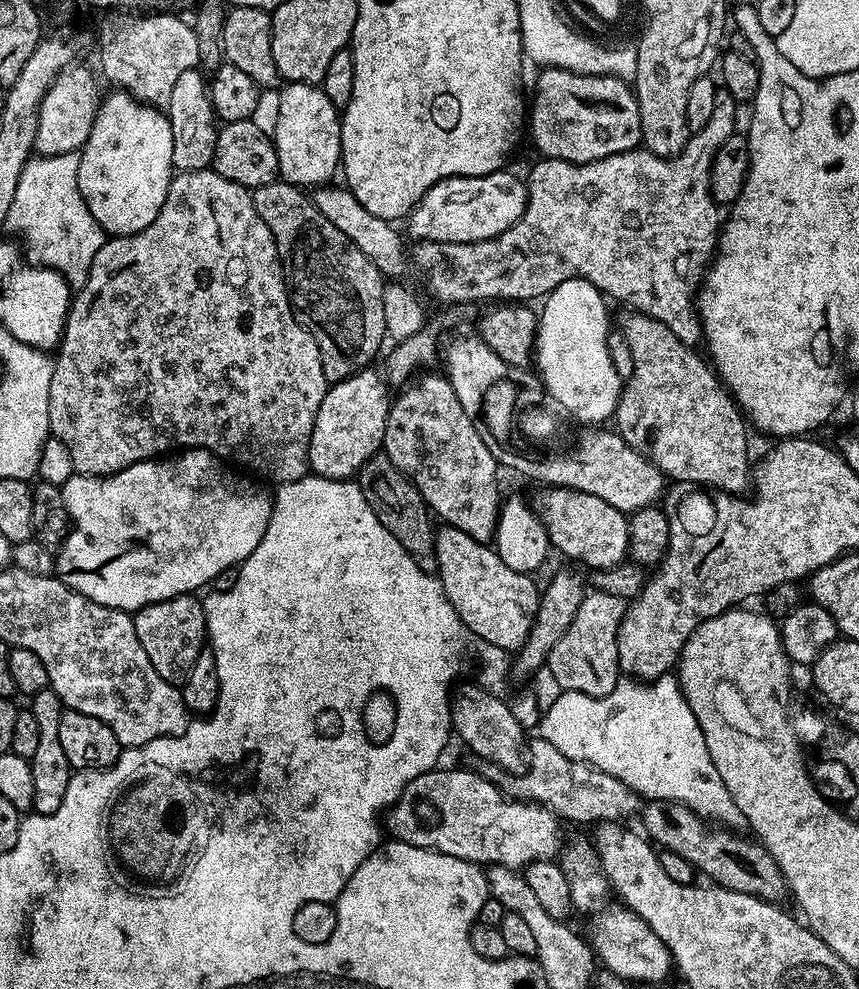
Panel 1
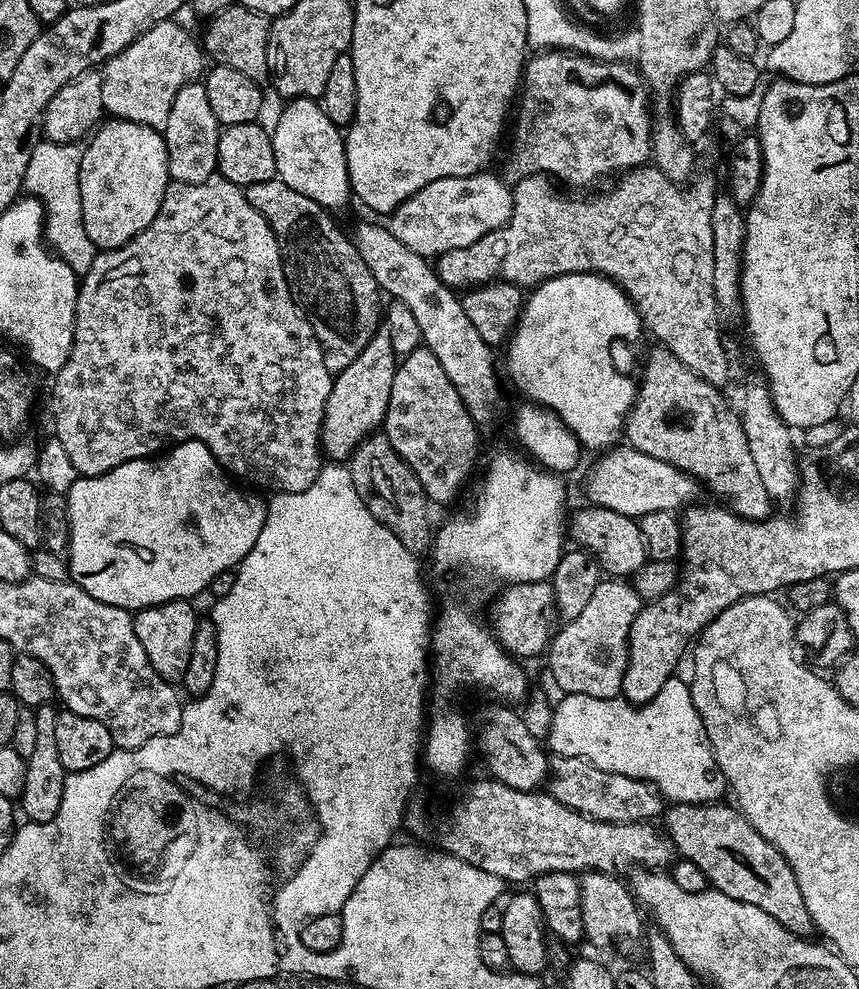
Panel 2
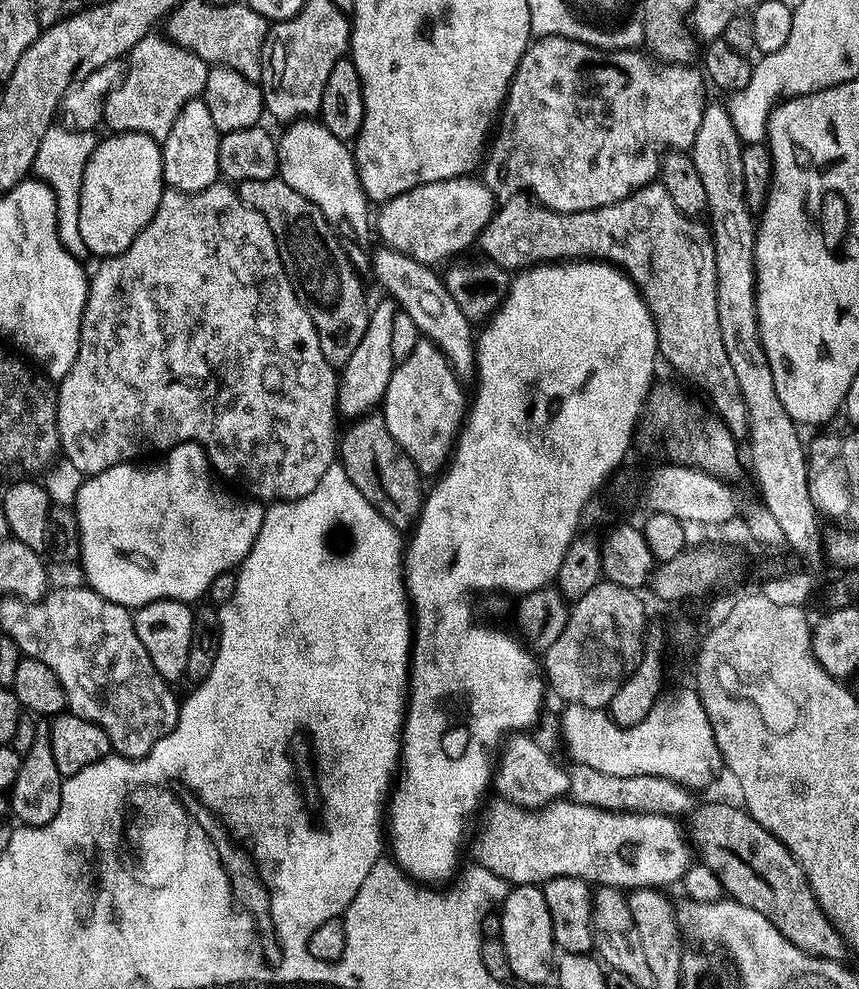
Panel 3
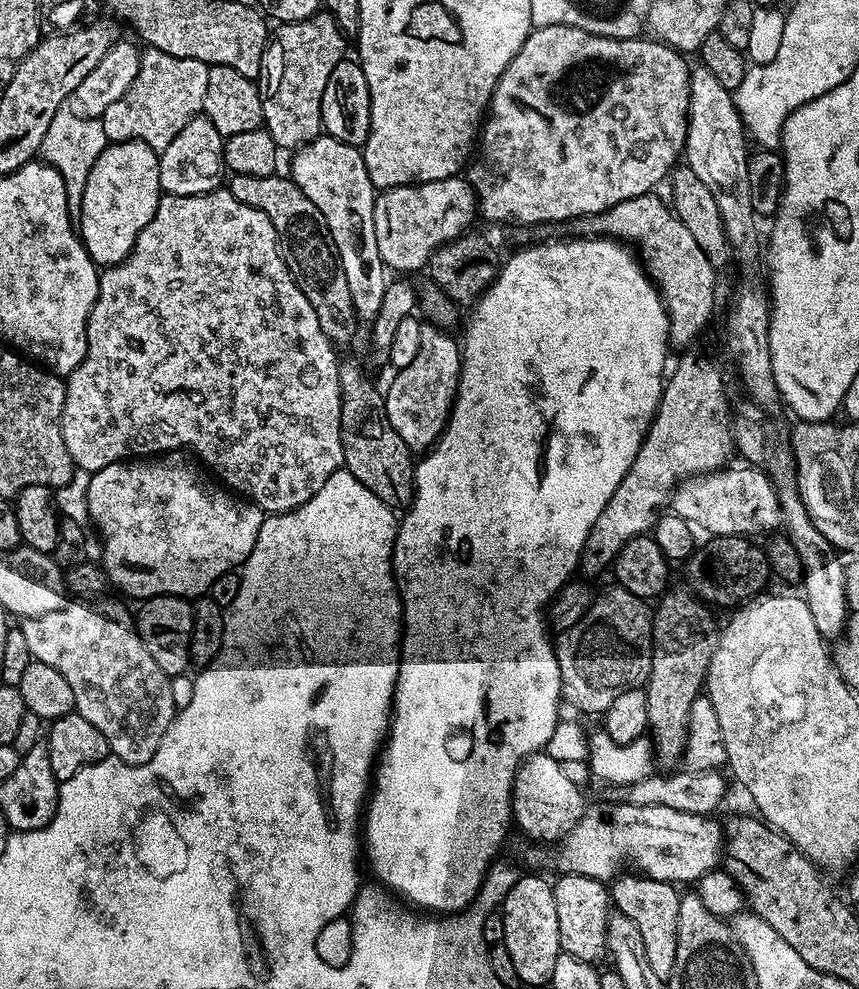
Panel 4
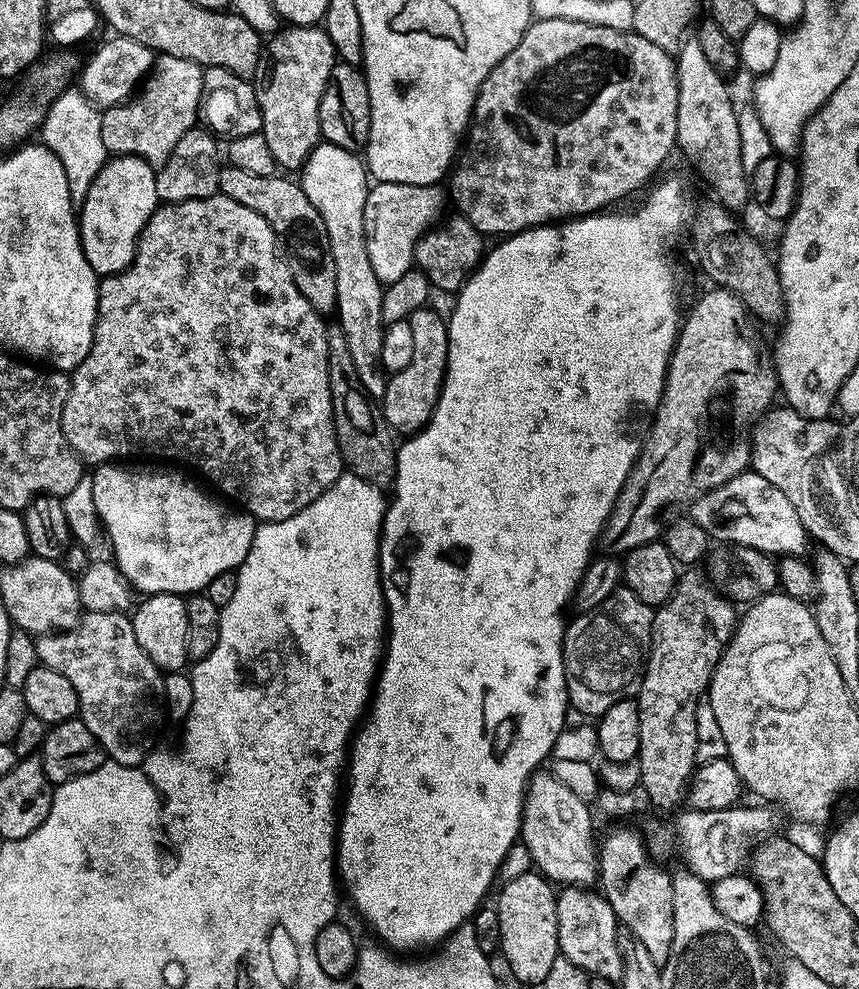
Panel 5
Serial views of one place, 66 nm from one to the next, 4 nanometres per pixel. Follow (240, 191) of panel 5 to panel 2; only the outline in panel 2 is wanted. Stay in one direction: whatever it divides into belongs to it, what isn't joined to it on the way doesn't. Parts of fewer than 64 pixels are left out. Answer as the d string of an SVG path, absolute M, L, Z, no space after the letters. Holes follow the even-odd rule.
M280 179L267 180L266 182L258 182L257 184L249 184L244 188L244 196L250 202L250 206L254 206L254 210L258 210L266 218L268 225L272 227L272 232L276 236L278 242L278 250L280 251L280 261L284 267L284 277L288 283L290 294L296 300L296 307L303 310L310 322L310 326L314 330L314 334L320 343L320 349L324 355L326 362L326 370L333 374L346 370L346 366L350 366L350 362L354 362L354 358L358 358L358 354L362 354L362 350L366 350L366 344L370 342L370 338L374 338L377 328L382 324L382 304L380 308L380 296L382 297L382 289L374 282L374 274L370 274L370 270L366 270L366 262L362 262L362 254L358 254L355 243L351 239L344 237L344 232L340 228L336 228L336 224L331 220L329 209L320 205L316 201L312 201L304 194L300 194L297 190L292 190L290 186Z

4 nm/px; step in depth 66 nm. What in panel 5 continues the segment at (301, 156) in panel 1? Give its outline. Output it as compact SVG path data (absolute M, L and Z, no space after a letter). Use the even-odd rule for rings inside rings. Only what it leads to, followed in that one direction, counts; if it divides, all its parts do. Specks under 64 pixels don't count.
M327 142L316 145L300 169L298 183L318 210L326 226L330 254L334 258L334 283L338 285L335 319L345 335L358 379L370 397L379 397L388 385L388 376L380 367L385 323L382 318L382 294L385 285L374 274L366 254L365 202L368 197L367 167L355 152Z

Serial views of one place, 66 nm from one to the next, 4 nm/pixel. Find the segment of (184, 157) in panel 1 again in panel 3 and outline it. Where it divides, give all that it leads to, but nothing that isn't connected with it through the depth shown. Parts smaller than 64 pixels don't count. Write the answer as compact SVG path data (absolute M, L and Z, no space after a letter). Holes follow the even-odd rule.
M202 98L186 102L174 118L174 126L170 126L170 134L162 142L162 170L164 182L168 188L179 192L197 192L206 190L211 184L221 179L218 166L218 146L221 132L214 126L214 118L210 118L210 110Z

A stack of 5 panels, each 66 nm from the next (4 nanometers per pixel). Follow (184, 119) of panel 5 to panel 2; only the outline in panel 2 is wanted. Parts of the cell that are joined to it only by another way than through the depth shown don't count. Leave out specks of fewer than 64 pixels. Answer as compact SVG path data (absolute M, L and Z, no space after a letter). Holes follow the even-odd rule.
M175 19L158 22L117 56L104 61L102 102L109 117L163 129L166 118L170 118L170 106L174 106L174 94L205 71L206 53L201 41L176 23Z

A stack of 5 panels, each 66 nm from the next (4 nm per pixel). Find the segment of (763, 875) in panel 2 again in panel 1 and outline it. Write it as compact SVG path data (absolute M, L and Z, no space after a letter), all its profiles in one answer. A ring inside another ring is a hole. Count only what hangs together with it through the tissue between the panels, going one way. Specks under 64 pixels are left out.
M648 800L642 808L643 816L643 831L657 849L682 854L682 858L686 858L686 862L690 862L699 875L701 872L702 875L709 876L713 885L769 902L783 901L783 896L786 896L782 870L778 870L778 862L774 862L772 855L760 845L759 840L717 826L686 805L673 800Z

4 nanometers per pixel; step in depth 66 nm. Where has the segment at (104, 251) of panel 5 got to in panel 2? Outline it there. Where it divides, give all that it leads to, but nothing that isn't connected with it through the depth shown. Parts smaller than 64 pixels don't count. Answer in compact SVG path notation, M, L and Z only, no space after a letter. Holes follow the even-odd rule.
M115 118L109 119L107 122L101 123L91 133L82 154L82 166L80 167L82 218L93 245L100 250L121 248L142 230L146 230L146 226L150 226L150 222L154 222L164 201L164 191L168 189L170 183L168 151L164 145L163 135L157 129L142 126L138 122Z

